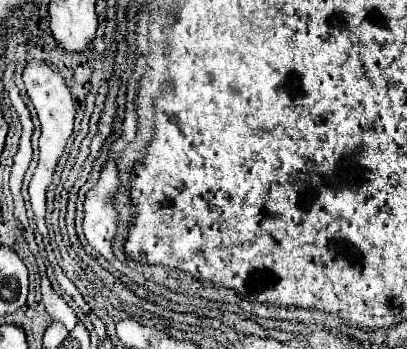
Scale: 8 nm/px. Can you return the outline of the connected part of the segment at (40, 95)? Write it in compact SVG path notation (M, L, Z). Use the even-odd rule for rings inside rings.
M31 62L27 64L23 72L23 82L29 100L33 102L39 122L41 122L41 138L39 138L39 164L35 168L35 174L29 182L29 196L31 196L31 206L35 212L35 222L45 222L45 192L49 184L53 182L53 174L57 168L57 162L63 154L63 148L67 144L67 138L73 132L73 120L75 120L75 106L71 102L71 92L65 90L65 80L57 70L53 70L47 64L41 62Z

